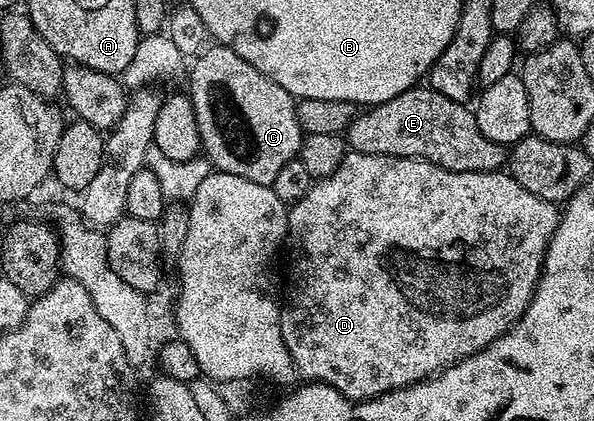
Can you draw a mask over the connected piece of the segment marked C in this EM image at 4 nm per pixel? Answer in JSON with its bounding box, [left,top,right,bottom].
[187,46,303,186]

